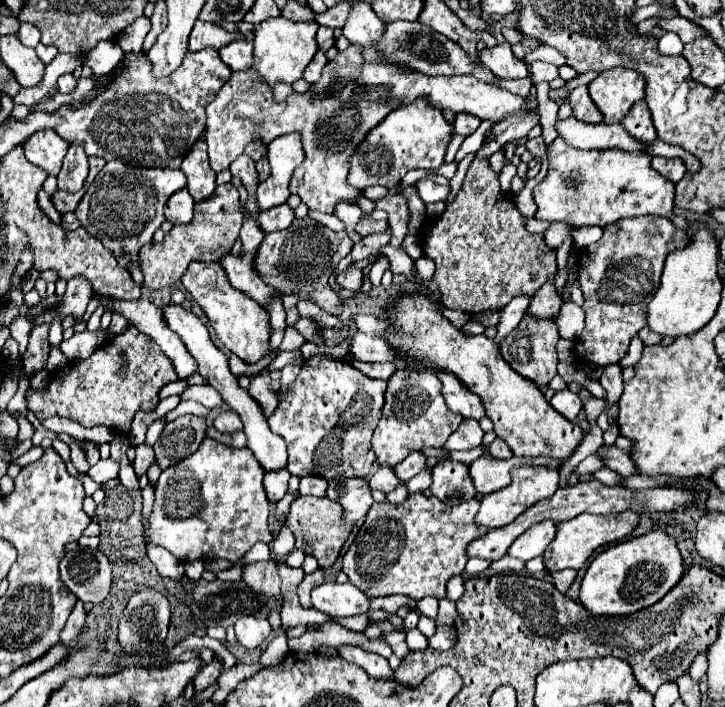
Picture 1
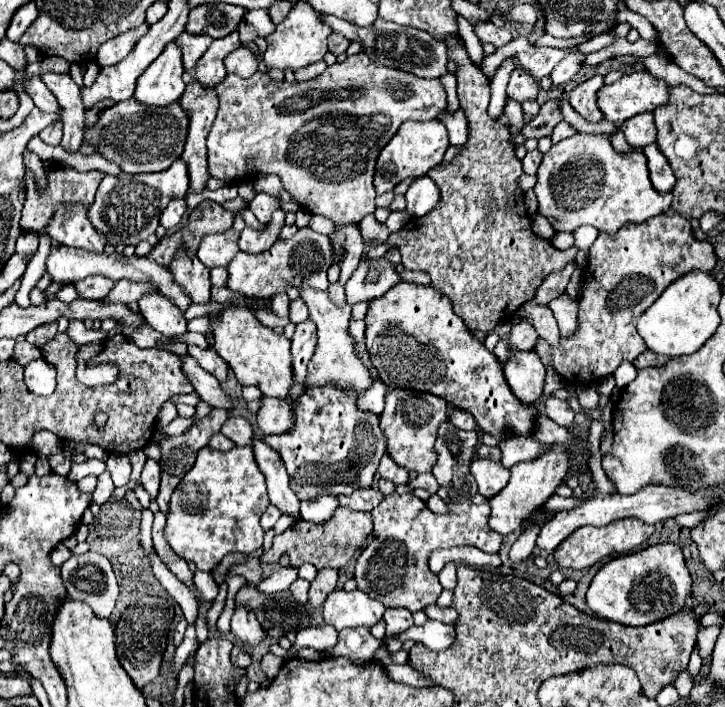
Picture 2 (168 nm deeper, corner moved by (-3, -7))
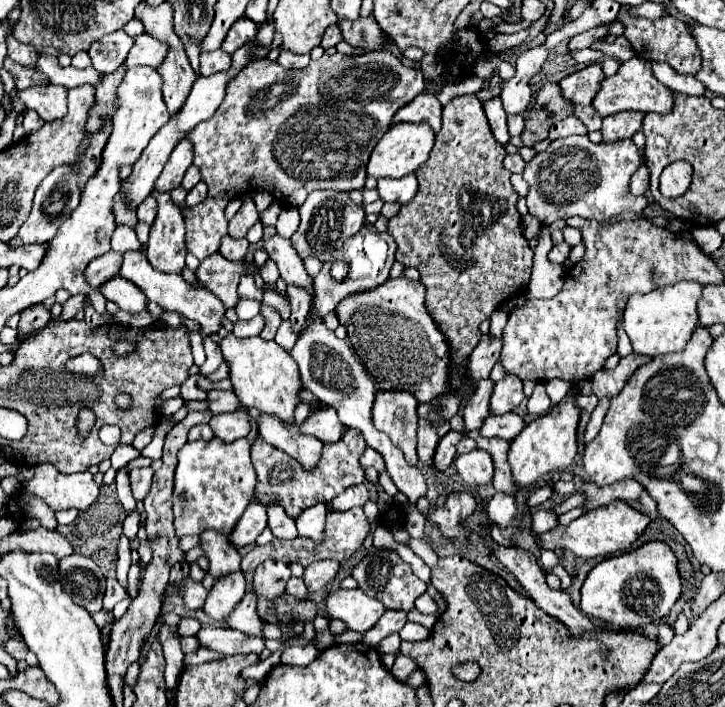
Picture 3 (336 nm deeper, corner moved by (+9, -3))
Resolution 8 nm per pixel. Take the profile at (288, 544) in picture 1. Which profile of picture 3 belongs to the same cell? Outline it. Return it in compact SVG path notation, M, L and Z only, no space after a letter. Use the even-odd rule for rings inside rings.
M266 560L254 570L254 594L256 594L256 612L264 624L280 624L276 616L274 600L286 592L286 582L290 580L290 568L278 560Z

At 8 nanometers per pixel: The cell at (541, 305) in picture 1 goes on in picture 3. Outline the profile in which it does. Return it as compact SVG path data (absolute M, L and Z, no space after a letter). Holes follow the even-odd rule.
M482 336L478 346L472 350L472 354L468 356L468 380L482 380L490 376L492 366L498 362L502 350L502 340L500 338L488 338Z

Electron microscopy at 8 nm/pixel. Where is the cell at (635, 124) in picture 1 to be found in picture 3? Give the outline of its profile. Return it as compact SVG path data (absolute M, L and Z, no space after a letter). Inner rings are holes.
M618 112L612 116L606 116L602 120L602 142L614 142L614 140L624 140L632 138L640 126L642 126L644 114L640 112Z

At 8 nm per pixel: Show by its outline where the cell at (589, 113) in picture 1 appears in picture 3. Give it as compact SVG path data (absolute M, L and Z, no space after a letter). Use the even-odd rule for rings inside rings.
M594 62L586 68L566 76L564 80L560 80L560 88L562 88L562 94L566 96L566 100L588 106L588 104L592 104L596 92L600 90L602 80L604 80L602 66L600 66L600 62Z

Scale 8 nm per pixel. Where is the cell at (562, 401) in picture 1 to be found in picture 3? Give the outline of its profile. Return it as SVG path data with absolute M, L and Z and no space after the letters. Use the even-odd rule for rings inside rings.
M538 382L532 396L528 398L528 412L532 416L542 416L542 414L546 414L550 410L550 406L552 406L552 402L550 402L546 390L544 390L544 384Z

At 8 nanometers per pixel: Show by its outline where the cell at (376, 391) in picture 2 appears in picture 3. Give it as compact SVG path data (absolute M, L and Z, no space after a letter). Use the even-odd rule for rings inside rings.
M326 408L310 414L302 424L298 424L298 430L302 434L316 436L322 442L336 442L344 434L344 428L336 428L336 418L336 412L332 408Z

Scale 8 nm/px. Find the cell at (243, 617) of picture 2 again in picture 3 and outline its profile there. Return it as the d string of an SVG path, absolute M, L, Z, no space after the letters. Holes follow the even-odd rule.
M232 572L228 576L216 578L212 590L208 592L204 612L210 618L226 618L236 608L236 604L240 604L244 592L246 592L246 580L242 572Z

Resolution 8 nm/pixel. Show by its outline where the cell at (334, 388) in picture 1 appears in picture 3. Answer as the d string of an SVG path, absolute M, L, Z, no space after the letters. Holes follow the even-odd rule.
M348 428L340 442L324 444L322 460L312 472L304 472L302 466L292 456L276 450L274 446L270 446L262 438L258 438L252 444L252 464L254 464L256 476L258 476L258 482L254 488L254 500L260 504L276 502L286 510L286 514L290 518L298 518L300 512L304 512L306 508L310 508L318 502L330 502L334 496L344 492L348 486L364 482L364 470L362 470L358 458L364 452L366 444L360 438L362 438L360 432L356 432L354 428Z

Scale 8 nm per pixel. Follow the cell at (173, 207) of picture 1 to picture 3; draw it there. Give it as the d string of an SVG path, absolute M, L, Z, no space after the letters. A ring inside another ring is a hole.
M148 196L148 198L138 206L138 210L136 210L138 220L140 220L140 222L146 222L146 224L152 224L154 218L156 218L156 208L158 208L156 200L154 200L152 196Z

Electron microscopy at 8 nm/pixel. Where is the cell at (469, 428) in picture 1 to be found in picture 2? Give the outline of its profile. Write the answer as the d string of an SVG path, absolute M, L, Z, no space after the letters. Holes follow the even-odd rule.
M424 472L424 474L418 474L414 480L410 480L408 482L412 488L426 488L428 492L436 492L438 490L438 482L436 482L436 478L432 476L431 472Z

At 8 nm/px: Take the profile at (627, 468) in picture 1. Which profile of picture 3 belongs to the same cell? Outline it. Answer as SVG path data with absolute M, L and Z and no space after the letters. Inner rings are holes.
M508 412L502 416L488 416L488 420L484 420L480 428L480 435L485 438L502 438L510 442L520 434L522 428L524 428L524 420L518 414Z

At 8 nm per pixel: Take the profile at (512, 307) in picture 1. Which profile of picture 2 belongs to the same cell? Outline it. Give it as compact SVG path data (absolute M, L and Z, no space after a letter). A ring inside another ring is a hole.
M568 264L566 268L562 268L560 272L552 272L544 284L536 290L536 296L532 298L532 302L536 304L542 304L542 306L548 306L556 296L560 296L560 292L564 292L570 276L574 272L574 264Z

